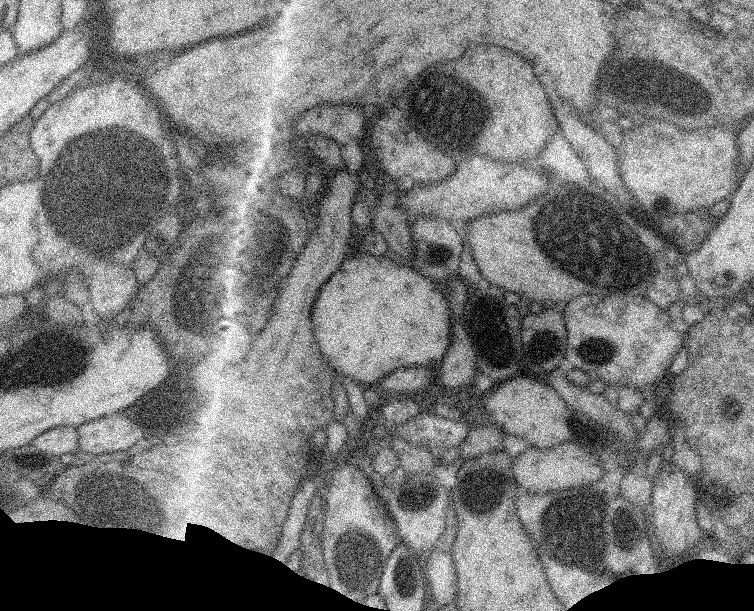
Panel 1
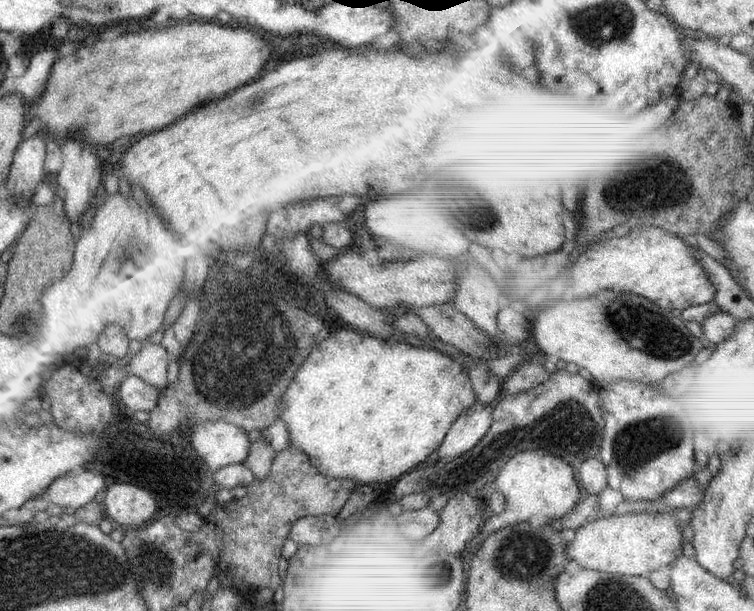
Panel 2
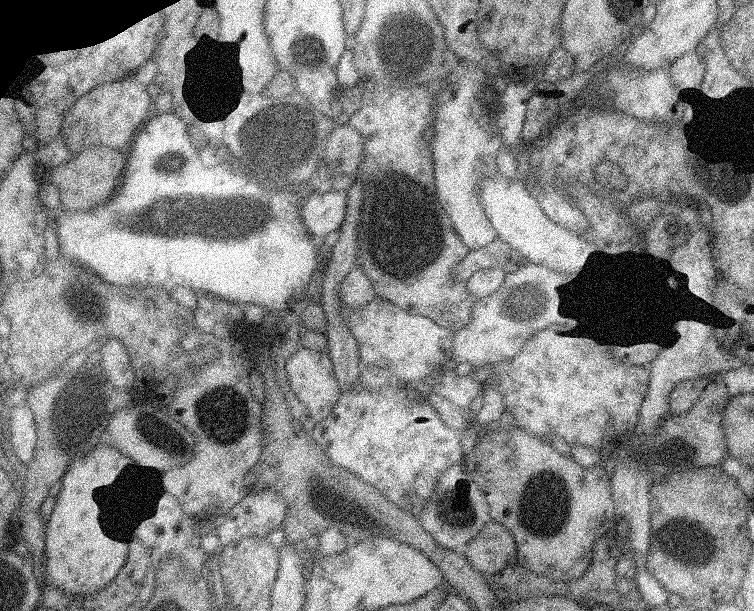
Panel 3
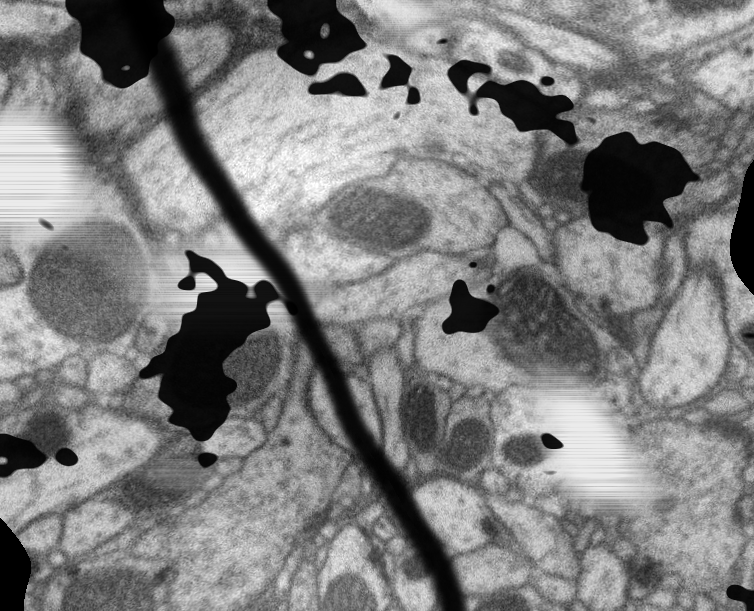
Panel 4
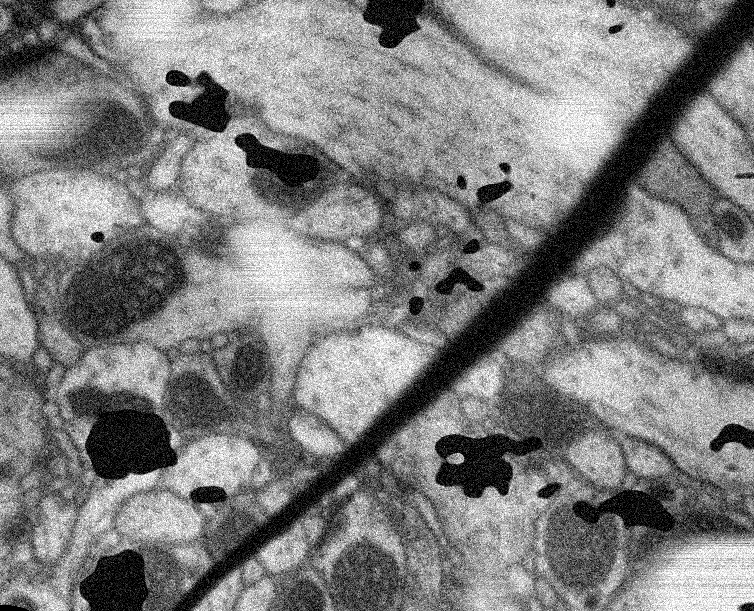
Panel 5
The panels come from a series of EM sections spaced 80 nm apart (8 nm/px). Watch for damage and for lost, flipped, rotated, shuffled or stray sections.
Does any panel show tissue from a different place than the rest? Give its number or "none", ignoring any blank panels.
3

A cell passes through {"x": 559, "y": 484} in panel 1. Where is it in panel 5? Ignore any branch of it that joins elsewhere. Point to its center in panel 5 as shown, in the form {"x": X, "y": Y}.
{"x": 157, "y": 516}

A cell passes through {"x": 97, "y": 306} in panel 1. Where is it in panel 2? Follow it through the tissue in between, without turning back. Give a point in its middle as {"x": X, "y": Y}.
{"x": 151, "y": 364}

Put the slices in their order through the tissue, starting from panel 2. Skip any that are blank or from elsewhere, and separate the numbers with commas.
2, 5, 4, 1

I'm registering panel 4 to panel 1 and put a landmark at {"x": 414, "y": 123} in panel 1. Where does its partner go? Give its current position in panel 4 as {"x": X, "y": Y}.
{"x": 338, "y": 235}

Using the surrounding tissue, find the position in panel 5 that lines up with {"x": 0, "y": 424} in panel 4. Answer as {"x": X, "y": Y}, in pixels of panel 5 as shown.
{"x": 690, "y": 352}

